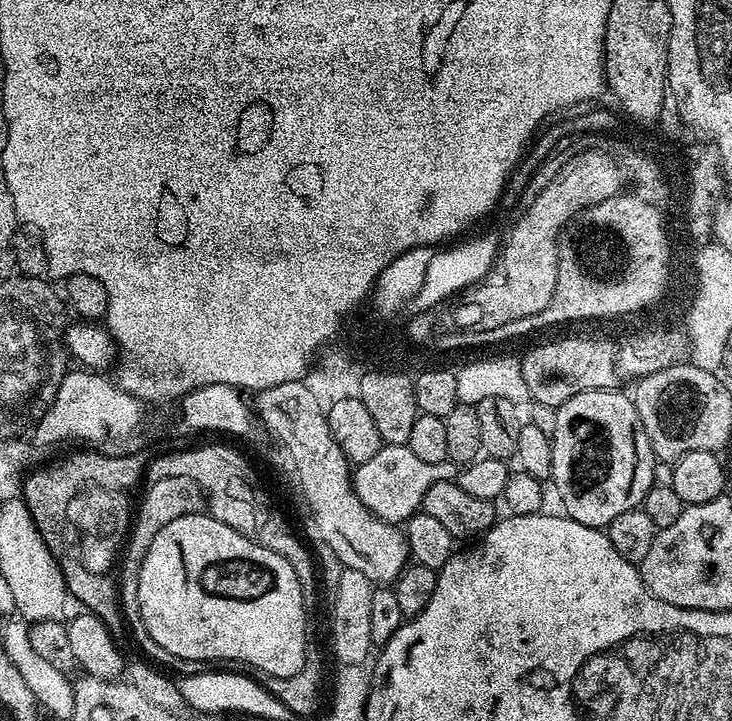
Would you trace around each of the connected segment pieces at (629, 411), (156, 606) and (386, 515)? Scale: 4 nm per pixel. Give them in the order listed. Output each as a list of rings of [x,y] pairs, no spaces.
[[[586,390],[582,394],[574,394],[556,409],[552,438],[552,479],[551,487],[556,487],[556,496],[560,499],[563,515],[574,522],[582,522],[582,526],[607,529],[618,514],[626,514],[626,510],[634,510],[643,505],[647,492],[657,483],[656,467],[658,461],[652,452],[650,438],[646,438],[646,430],[642,430],[642,422],[638,422],[638,410],[634,406],[631,395],[620,393],[620,390]]]
[[[207,514],[198,516],[183,516],[174,518],[170,526],[158,530],[154,542],[150,542],[150,550],[146,550],[146,558],[141,564],[141,573],[138,574],[138,606],[141,608],[141,622],[145,624],[145,630],[154,638],[154,642],[167,655],[174,656],[178,660],[233,660],[236,664],[249,664],[257,668],[264,676],[277,676],[278,678],[290,678],[290,674],[298,674],[306,663],[304,655],[308,652],[308,616],[304,613],[306,598],[302,594],[302,586],[298,586],[298,574],[294,574],[294,566],[282,558],[282,554],[274,554],[274,550],[266,550],[266,546],[258,546],[250,542],[238,530],[230,530],[226,522],[218,522]]]
[[[383,443],[373,458],[353,469],[351,481],[358,499],[371,514],[398,526],[421,507],[430,486],[442,481],[455,481],[460,470],[461,465],[449,459],[436,463],[425,462],[415,457],[407,444]]]

